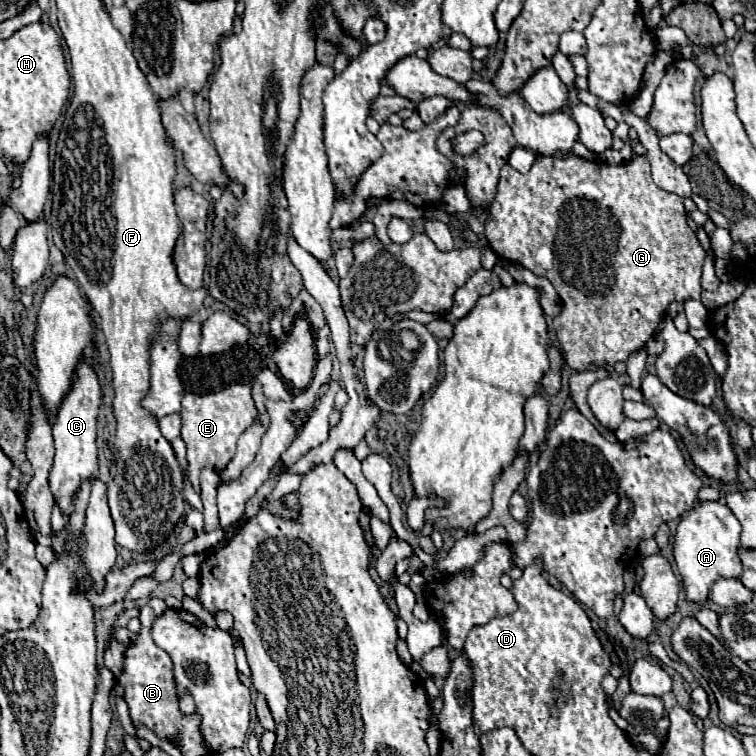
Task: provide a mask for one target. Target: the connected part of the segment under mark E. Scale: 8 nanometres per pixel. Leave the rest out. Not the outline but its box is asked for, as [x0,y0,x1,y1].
[181,384,269,494]

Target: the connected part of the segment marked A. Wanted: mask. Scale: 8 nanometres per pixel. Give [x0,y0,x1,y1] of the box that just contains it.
[673,502,743,602]

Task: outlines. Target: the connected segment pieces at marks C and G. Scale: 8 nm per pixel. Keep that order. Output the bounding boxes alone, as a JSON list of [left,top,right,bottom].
[[49,362,101,520],[485,154,705,372]]

